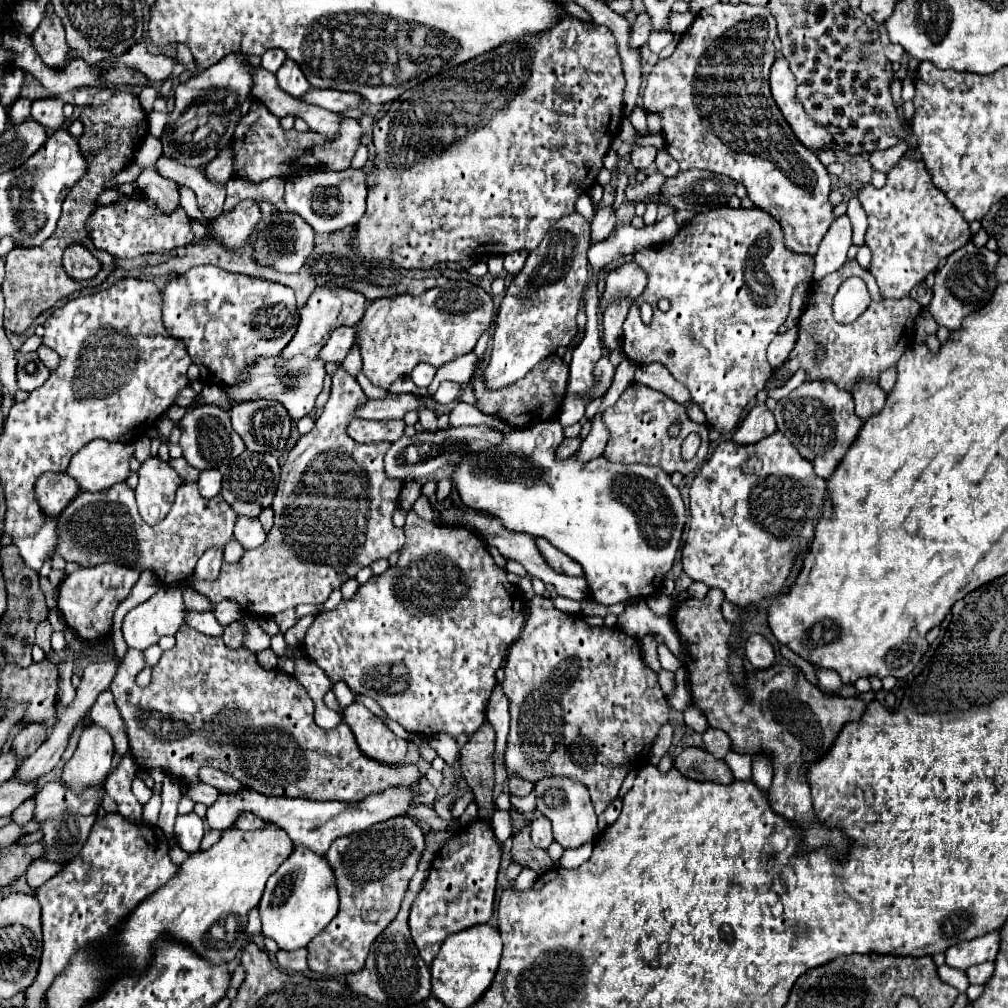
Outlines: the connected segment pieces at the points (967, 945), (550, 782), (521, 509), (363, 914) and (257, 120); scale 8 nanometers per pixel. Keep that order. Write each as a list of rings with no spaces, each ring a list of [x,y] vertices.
[[[992,931],[988,935],[976,937],[972,941],[964,941],[962,945],[954,945],[946,951],[946,965],[966,971],[972,965],[994,961],[1000,947],[1000,933]]]
[[[548,777],[534,783],[534,787],[536,787],[536,797],[538,797],[536,807],[542,811],[542,815],[546,815],[552,821],[554,841],[560,843],[562,849],[578,849],[584,843],[596,839],[598,817],[594,813],[590,795],[582,783],[576,783],[564,777]]]
[[[554,419],[536,423],[522,431],[512,431],[504,439],[506,441],[500,447],[474,453],[454,469],[452,479],[464,505],[502,519],[502,523],[512,531],[544,537],[554,547],[570,555],[584,567],[590,597],[598,603],[626,603],[632,597],[641,594],[642,597],[650,597],[660,591],[664,577],[674,563],[686,525],[684,501],[666,471],[640,463],[610,463],[604,457],[586,465],[578,463],[576,457],[558,461],[554,451],[562,443],[564,435],[560,423]]]
[[[392,817],[388,821],[376,823],[374,827],[368,827],[366,831],[358,831],[354,835],[336,839],[330,845],[330,851],[326,851],[324,857],[330,863],[334,877],[336,877],[340,909],[338,909],[338,915],[330,921],[330,925],[318,935],[318,939],[314,939],[308,945],[308,965],[312,971],[316,971],[320,975],[328,975],[328,977],[362,971],[374,939],[398,915],[398,909],[400,909],[400,903],[408,889],[408,883],[410,883],[412,875],[416,873],[418,863],[422,859],[422,851],[424,851],[424,833],[412,819],[406,819],[406,817]]]
[[[254,101],[250,105],[250,111],[246,115],[242,115],[236,131],[234,131],[234,141],[232,141],[232,179],[242,179],[246,183],[262,183],[270,177],[292,177],[302,169],[324,169],[324,171],[344,171],[350,167],[356,149],[360,147],[360,137],[362,137],[362,129],[358,119],[352,117],[342,117],[340,119],[340,129],[334,137],[316,133],[316,131],[306,131],[300,133],[296,129],[282,129],[280,125],[280,117],[276,117],[274,113],[268,111],[268,107],[262,101]]]

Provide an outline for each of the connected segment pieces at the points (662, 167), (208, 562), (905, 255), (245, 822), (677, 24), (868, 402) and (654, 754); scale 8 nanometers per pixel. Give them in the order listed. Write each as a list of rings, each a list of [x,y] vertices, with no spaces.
[[[660,149],[656,155],[656,169],[664,175],[664,177],[674,177],[674,173],[678,173],[678,163],[674,157],[670,157],[670,153],[666,149]]]
[[[208,549],[192,575],[192,585],[198,581],[214,581],[220,575],[220,567],[222,567],[222,549]]]
[[[902,157],[888,173],[882,189],[866,185],[858,195],[868,215],[866,247],[872,251],[870,273],[876,277],[880,295],[886,299],[908,297],[930,271],[936,271],[940,259],[972,241],[968,221],[934,187],[922,159]]]
[[[244,811],[242,815],[238,815],[238,819],[234,821],[234,827],[240,829],[240,831],[252,831],[256,827],[262,825],[262,819],[258,819],[254,813],[250,811]]]
[[[690,11],[688,13],[672,13],[668,19],[668,31],[670,33],[684,33],[692,21],[694,21],[694,15]]]
[[[858,383],[858,387],[854,389],[854,403],[856,403],[856,415],[866,421],[870,419],[870,415],[878,415],[878,411],[882,411],[884,403],[886,403],[886,393],[872,383]]]
[[[669,723],[664,724],[659,733],[650,753],[650,763],[658,765],[660,759],[668,753],[672,744],[673,728]]]

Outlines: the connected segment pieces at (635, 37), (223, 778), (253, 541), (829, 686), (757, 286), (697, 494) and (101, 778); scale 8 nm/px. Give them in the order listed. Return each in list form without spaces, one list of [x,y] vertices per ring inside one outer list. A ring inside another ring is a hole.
[[[644,11],[636,17],[634,25],[632,25],[632,47],[642,47],[652,35],[652,23],[650,23],[650,15]]]
[[[202,769],[200,779],[204,783],[216,787],[218,791],[226,793],[226,795],[236,795],[238,791],[244,791],[242,785],[238,785],[236,779],[232,779],[228,773],[222,773],[222,771],[216,771],[216,769]]]
[[[238,517],[236,525],[234,525],[234,539],[238,543],[242,543],[244,549],[258,549],[264,543],[266,533],[264,533],[258,519],[254,519],[254,517]]]
[[[812,665],[812,669],[816,671],[816,677],[818,677],[818,687],[820,687],[823,692],[833,693],[843,685],[837,672],[822,669],[822,667],[818,667],[818,665]]]
[[[718,209],[698,213],[690,225],[680,227],[670,243],[658,247],[646,247],[634,255],[646,275],[646,291],[632,303],[622,331],[624,355],[646,365],[658,361],[666,365],[672,377],[684,383],[692,395],[692,401],[704,411],[710,427],[722,435],[730,433],[758,391],[764,389],[766,379],[772,375],[772,367],[766,359],[770,341],[778,335],[778,327],[784,325],[790,313],[790,299],[798,283],[806,283],[814,273],[814,255],[794,255],[782,243],[782,227],[776,219],[770,219],[760,209]],[[668,299],[670,309],[664,313],[658,309],[658,301]],[[648,303],[654,311],[652,321],[644,323],[640,317],[640,305]]]
[[[780,431],[754,445],[736,445],[732,441],[720,443],[690,487],[692,519],[682,549],[684,573],[710,589],[722,589],[726,601],[736,607],[772,601],[784,591],[796,557],[804,557],[810,551],[814,527],[818,525],[818,517],[822,517],[826,503],[826,481],[814,475],[812,463],[802,459],[796,447]]]
[[[88,723],[82,731],[82,737],[80,737],[80,743],[78,743],[78,749],[74,753],[74,757],[64,765],[62,769],[62,783],[66,789],[70,791],[76,791],[82,793],[86,789],[98,789],[102,791],[101,807],[106,811],[106,813],[116,813],[118,812],[117,805],[115,801],[104,791],[104,783],[112,771],[112,759],[114,759],[114,743],[112,743],[112,737],[108,735],[106,729],[98,727],[96,723]]]

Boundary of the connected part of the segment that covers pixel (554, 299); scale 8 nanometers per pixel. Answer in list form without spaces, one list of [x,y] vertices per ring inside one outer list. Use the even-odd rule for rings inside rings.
[[[572,213],[558,219],[540,247],[530,251],[524,269],[514,275],[498,309],[492,355],[484,371],[486,389],[502,389],[516,383],[532,367],[572,343],[578,333],[576,315],[588,283],[588,247],[590,223],[582,215]]]

